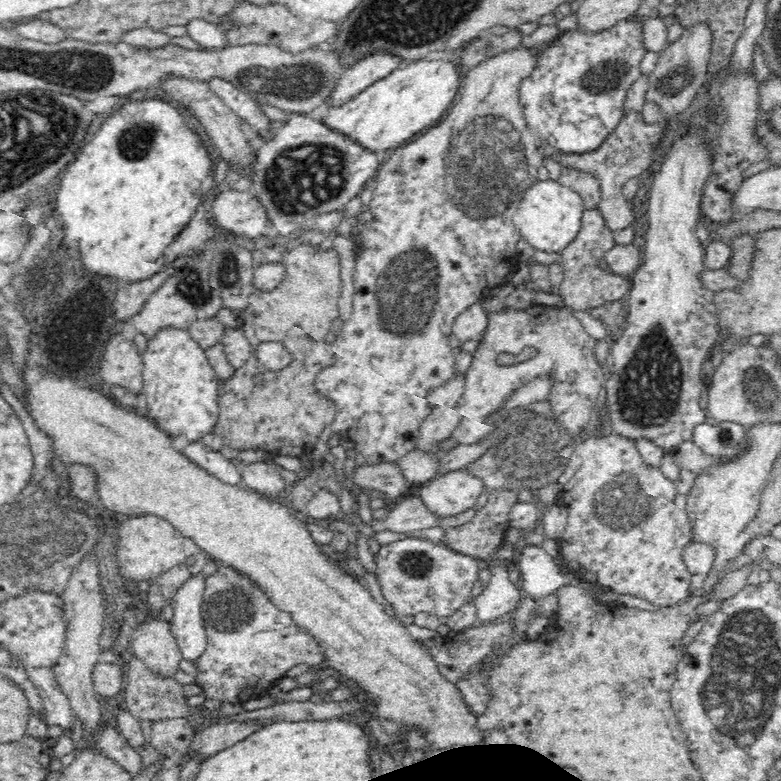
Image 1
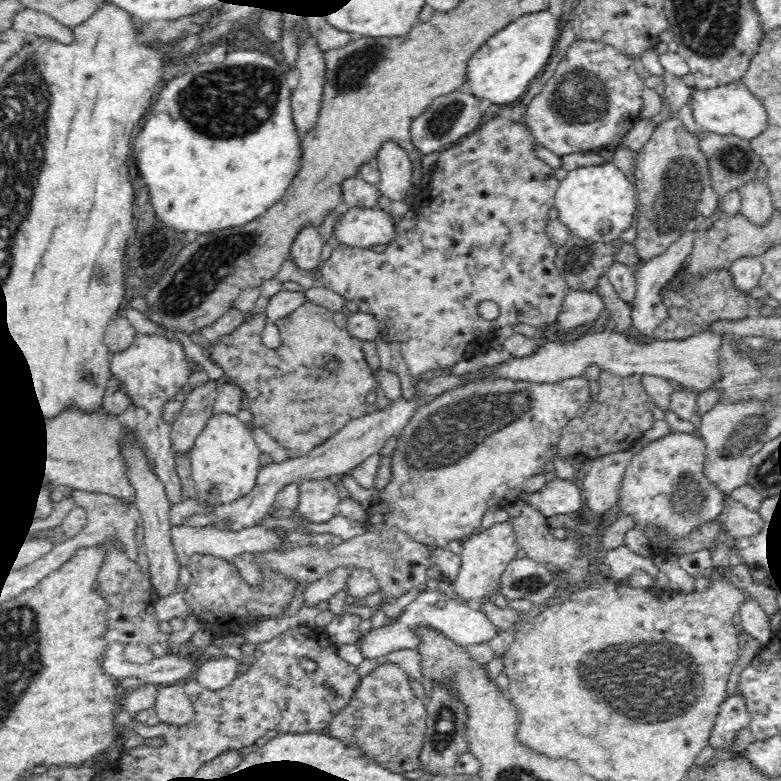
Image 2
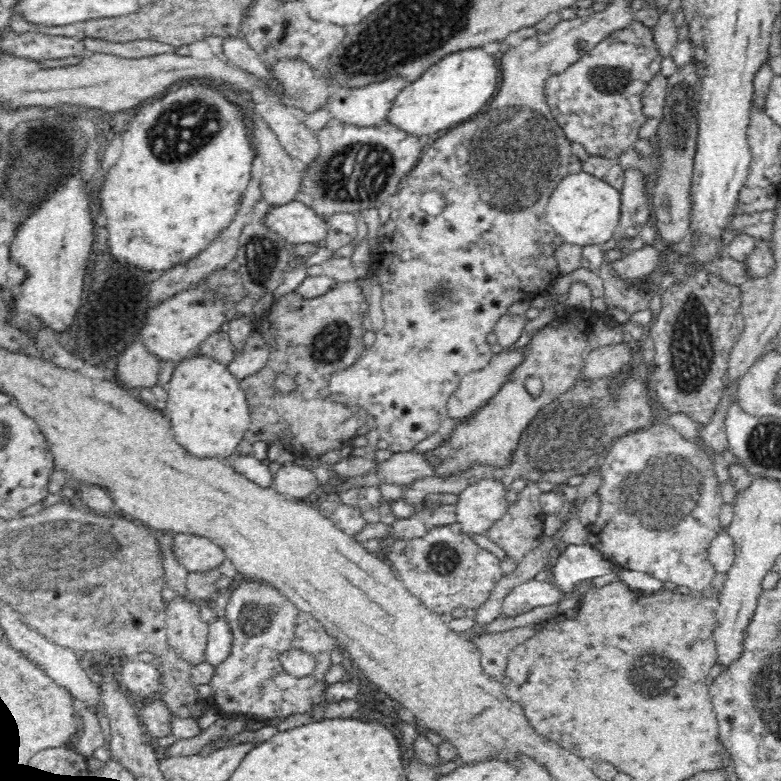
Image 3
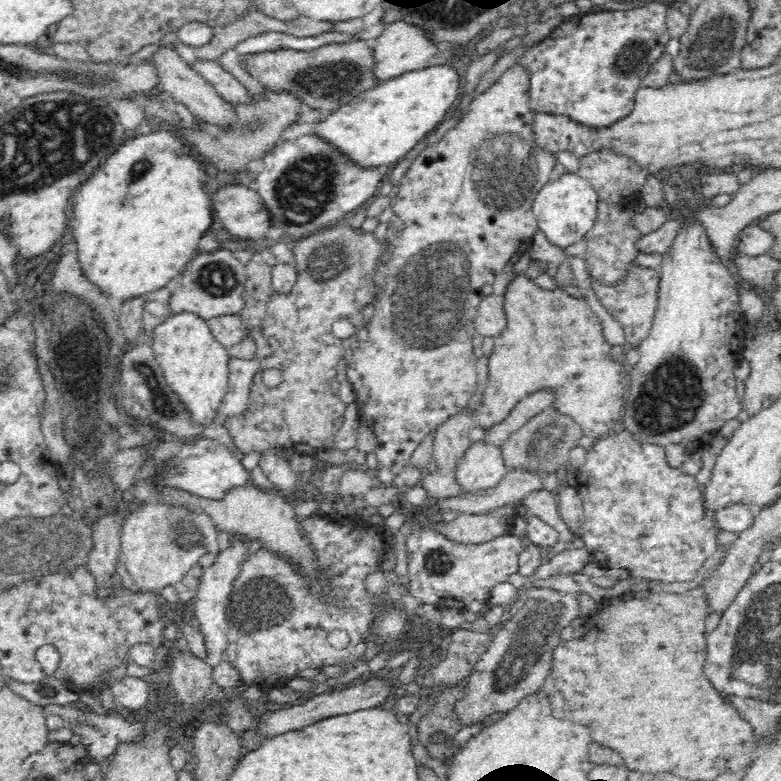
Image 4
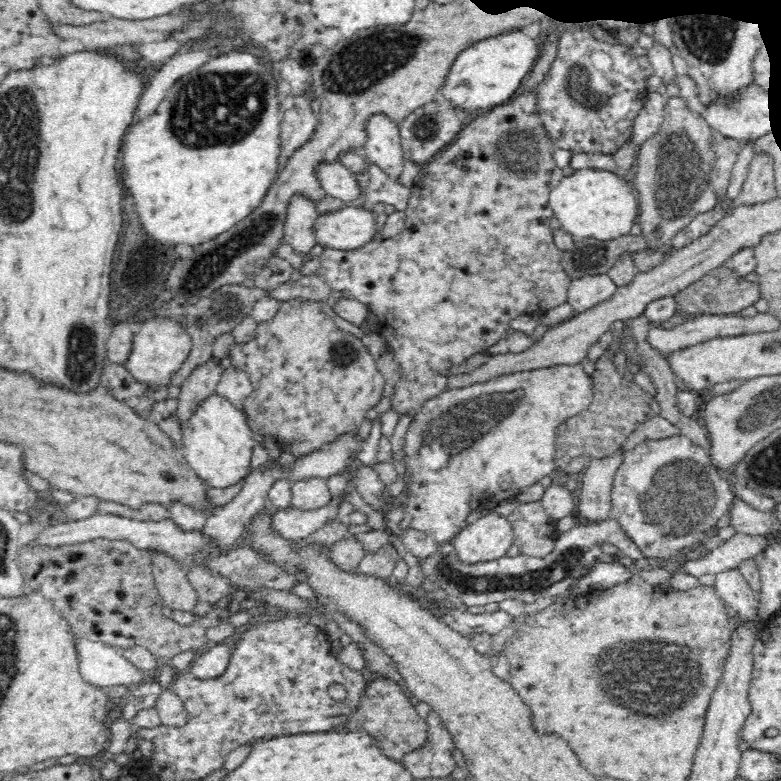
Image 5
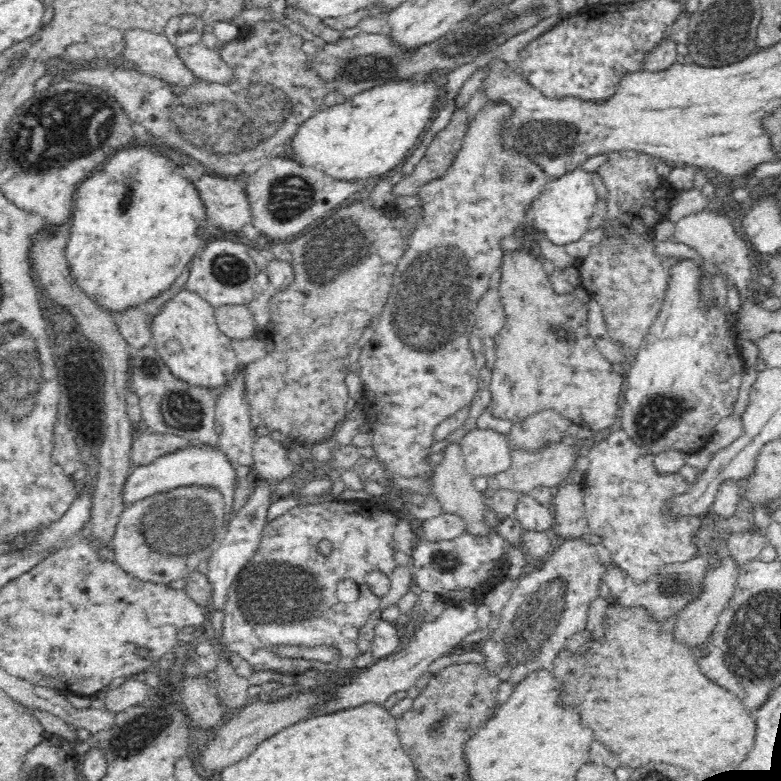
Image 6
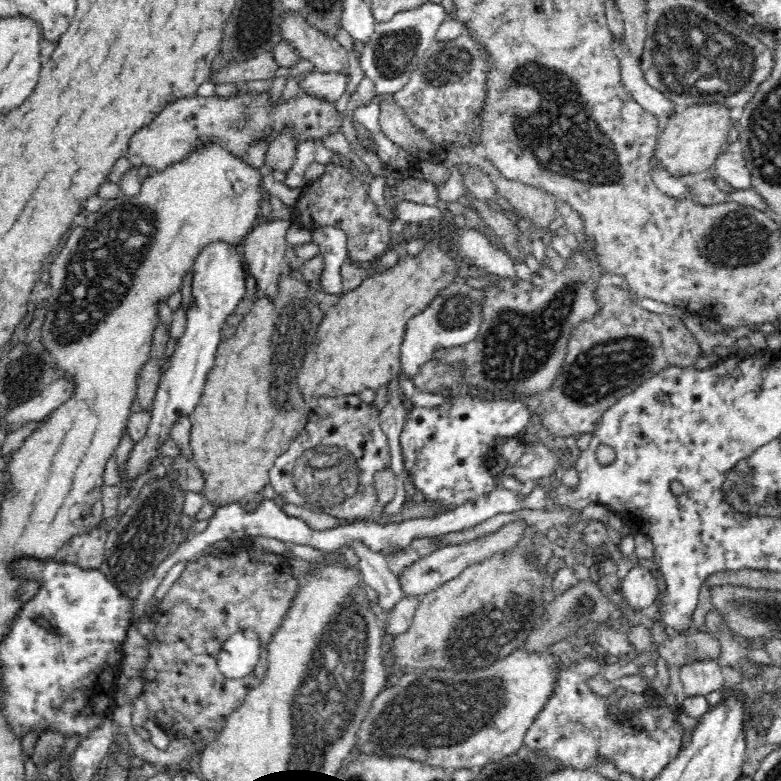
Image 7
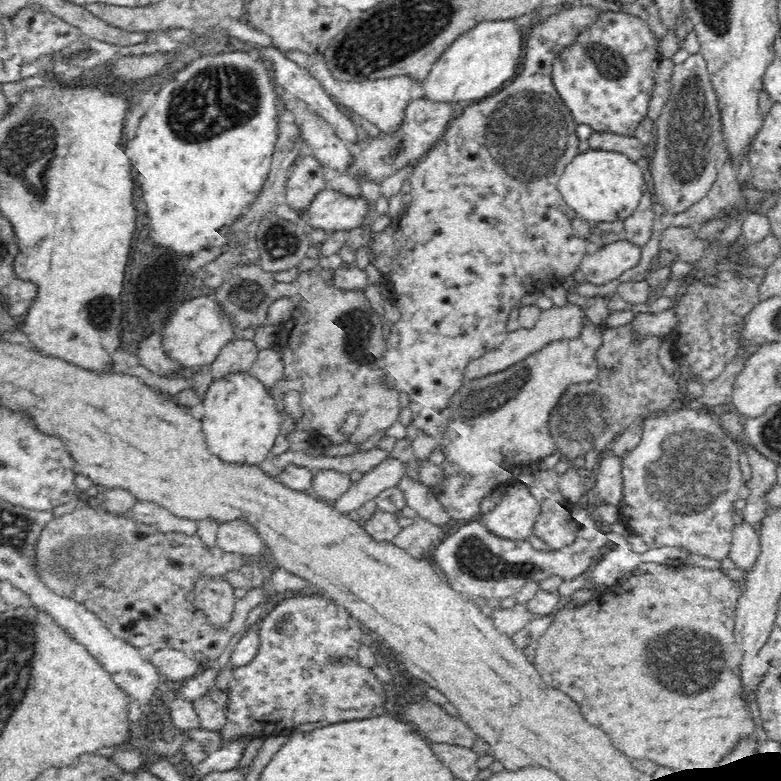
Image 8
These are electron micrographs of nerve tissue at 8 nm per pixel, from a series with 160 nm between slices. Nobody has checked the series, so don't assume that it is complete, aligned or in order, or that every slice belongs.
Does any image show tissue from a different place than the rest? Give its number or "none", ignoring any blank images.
7

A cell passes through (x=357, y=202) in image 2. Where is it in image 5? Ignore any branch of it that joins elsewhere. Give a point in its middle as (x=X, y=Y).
(x=339, y=182)

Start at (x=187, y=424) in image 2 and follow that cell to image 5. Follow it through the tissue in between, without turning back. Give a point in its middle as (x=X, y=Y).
(x=204, y=379)

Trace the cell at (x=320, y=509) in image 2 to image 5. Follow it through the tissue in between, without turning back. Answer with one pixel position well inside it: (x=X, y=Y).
(x=311, y=494)

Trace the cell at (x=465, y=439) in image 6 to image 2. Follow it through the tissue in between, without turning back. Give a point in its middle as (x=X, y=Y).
(x=484, y=554)

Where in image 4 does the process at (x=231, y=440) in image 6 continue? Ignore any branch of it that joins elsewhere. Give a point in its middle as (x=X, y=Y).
(x=235, y=405)

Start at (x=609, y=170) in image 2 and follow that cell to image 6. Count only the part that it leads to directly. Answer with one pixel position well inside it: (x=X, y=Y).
(x=562, y=213)

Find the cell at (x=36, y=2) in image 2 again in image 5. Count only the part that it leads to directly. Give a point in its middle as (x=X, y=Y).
(x=56, y=7)

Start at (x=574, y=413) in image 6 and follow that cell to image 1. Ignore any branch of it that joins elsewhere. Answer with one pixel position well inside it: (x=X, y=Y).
(x=552, y=333)

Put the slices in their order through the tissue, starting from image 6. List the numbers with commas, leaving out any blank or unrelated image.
6, 4, 1, 3, 8, 5, 2

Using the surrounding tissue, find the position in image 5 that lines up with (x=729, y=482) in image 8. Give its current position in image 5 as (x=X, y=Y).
(x=712, y=506)

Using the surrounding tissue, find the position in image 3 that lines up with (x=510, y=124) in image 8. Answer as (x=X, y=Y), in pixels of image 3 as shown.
(x=499, y=144)

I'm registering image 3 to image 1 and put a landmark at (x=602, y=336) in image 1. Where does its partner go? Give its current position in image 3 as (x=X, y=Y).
(x=634, y=328)

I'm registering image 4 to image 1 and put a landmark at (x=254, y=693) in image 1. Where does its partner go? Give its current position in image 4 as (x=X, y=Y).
(x=292, y=690)

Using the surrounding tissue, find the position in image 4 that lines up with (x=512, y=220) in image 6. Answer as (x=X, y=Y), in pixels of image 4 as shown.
(x=507, y=222)

